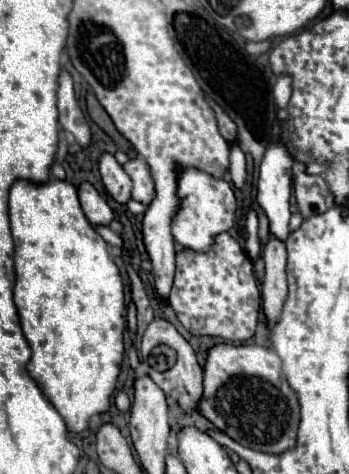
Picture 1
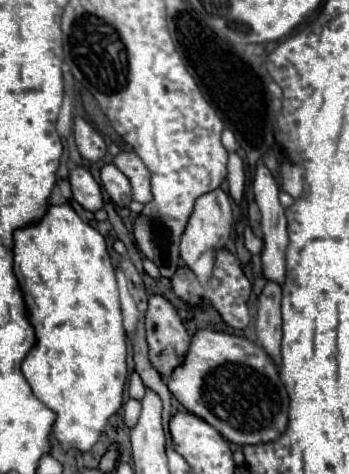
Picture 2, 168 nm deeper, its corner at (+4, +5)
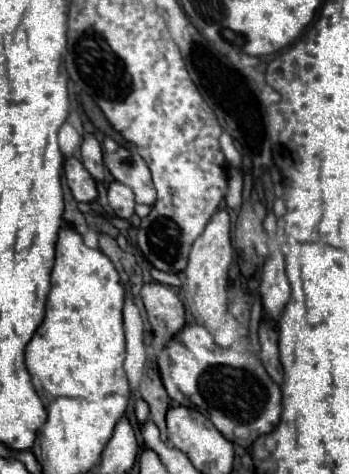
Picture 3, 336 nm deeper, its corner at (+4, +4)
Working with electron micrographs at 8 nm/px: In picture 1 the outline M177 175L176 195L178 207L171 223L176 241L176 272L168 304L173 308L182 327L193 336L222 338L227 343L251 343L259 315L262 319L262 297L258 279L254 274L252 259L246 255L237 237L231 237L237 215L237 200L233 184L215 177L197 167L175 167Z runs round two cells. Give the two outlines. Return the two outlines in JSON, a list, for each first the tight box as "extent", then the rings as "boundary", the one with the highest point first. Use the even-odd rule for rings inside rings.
[{"extent":[171,167,237,252],"boundary":[[[175,167],[177,175],[176,195],[178,207],[171,223],[171,232],[177,247],[205,252],[211,248],[214,235],[231,232],[237,215],[237,200],[233,184],[215,177],[197,167]]]},{"extent":[168,233,262,343],"boundary":[[[233,233],[214,235],[213,244],[205,252],[179,248],[176,272],[168,304],[182,327],[193,336],[222,338],[227,343],[251,343],[259,315],[262,319],[262,297],[252,259],[246,255]]]}]

